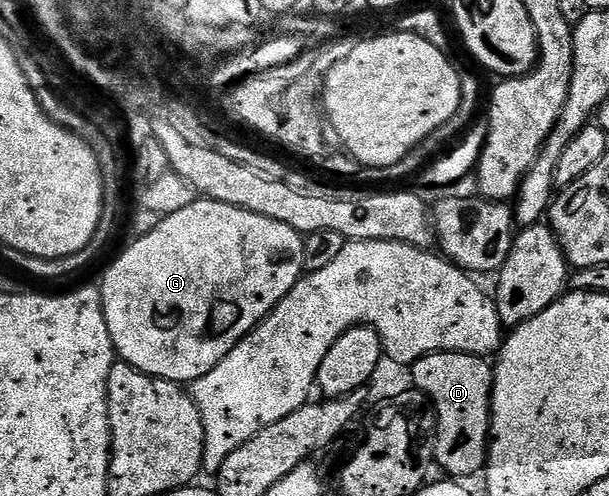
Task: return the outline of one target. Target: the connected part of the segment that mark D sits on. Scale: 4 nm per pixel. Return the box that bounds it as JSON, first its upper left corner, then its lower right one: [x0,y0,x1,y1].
[413,353,494,479]

